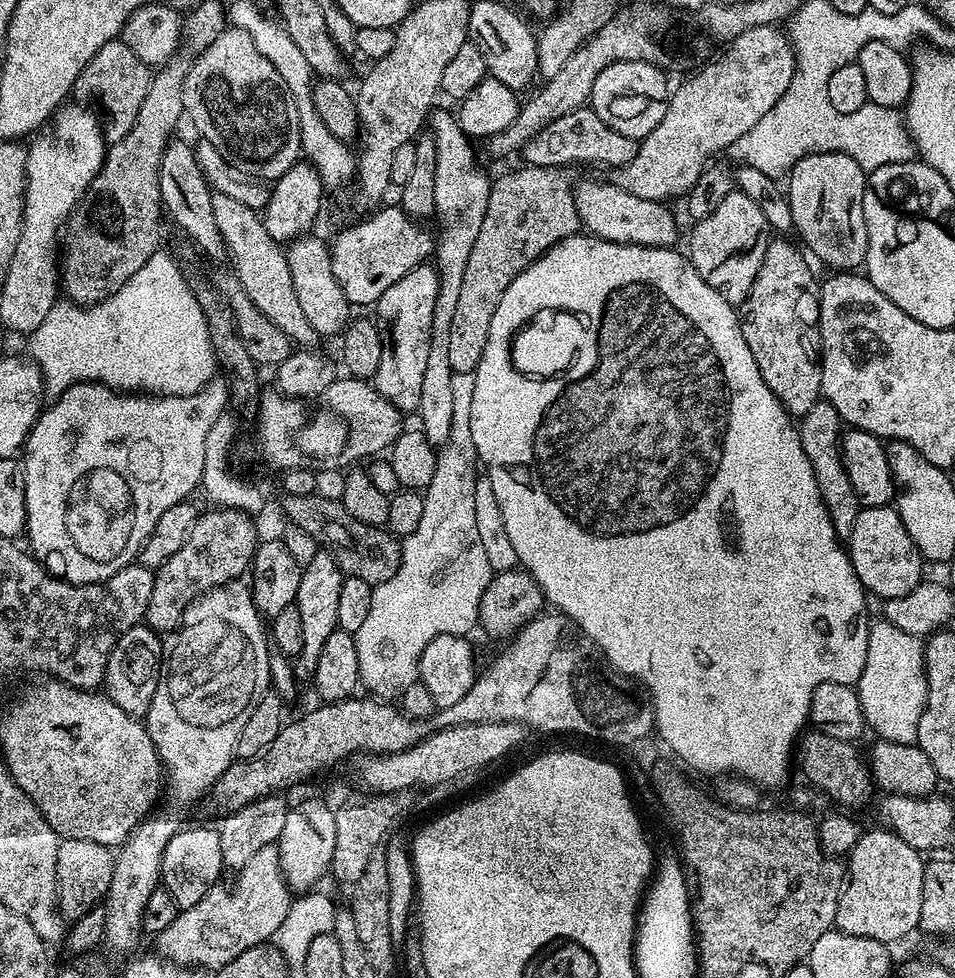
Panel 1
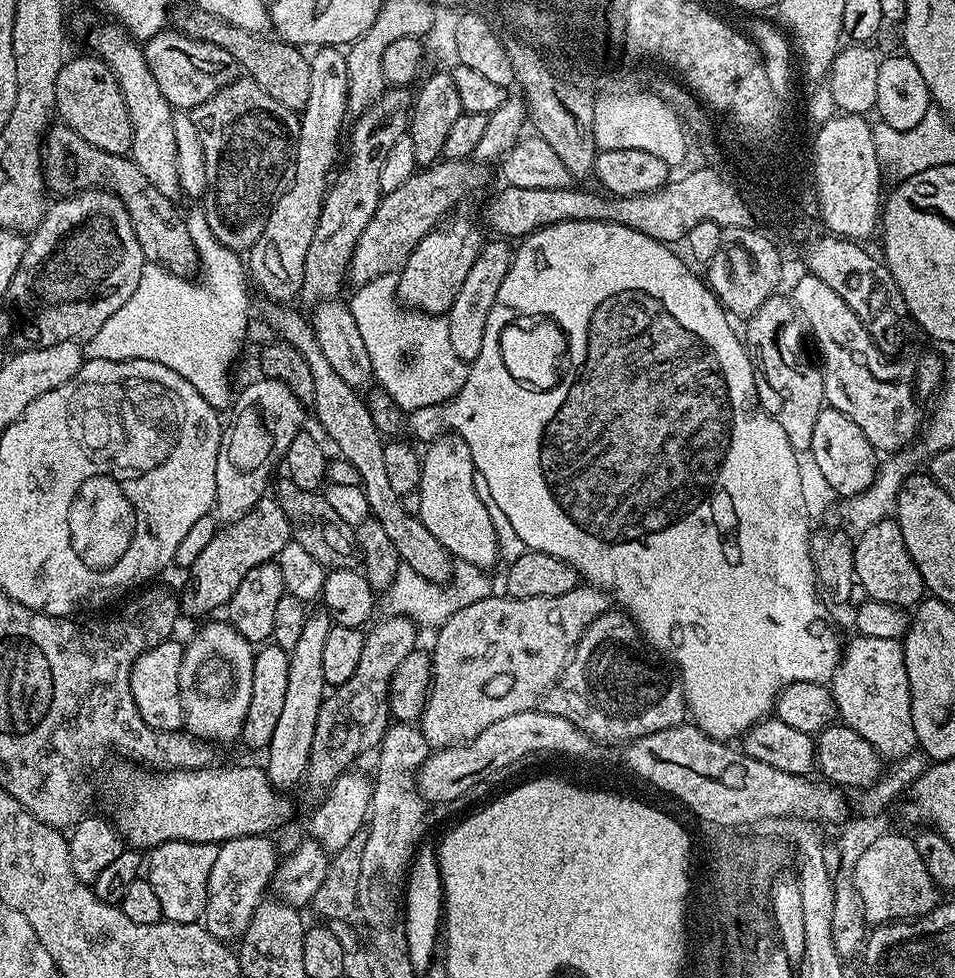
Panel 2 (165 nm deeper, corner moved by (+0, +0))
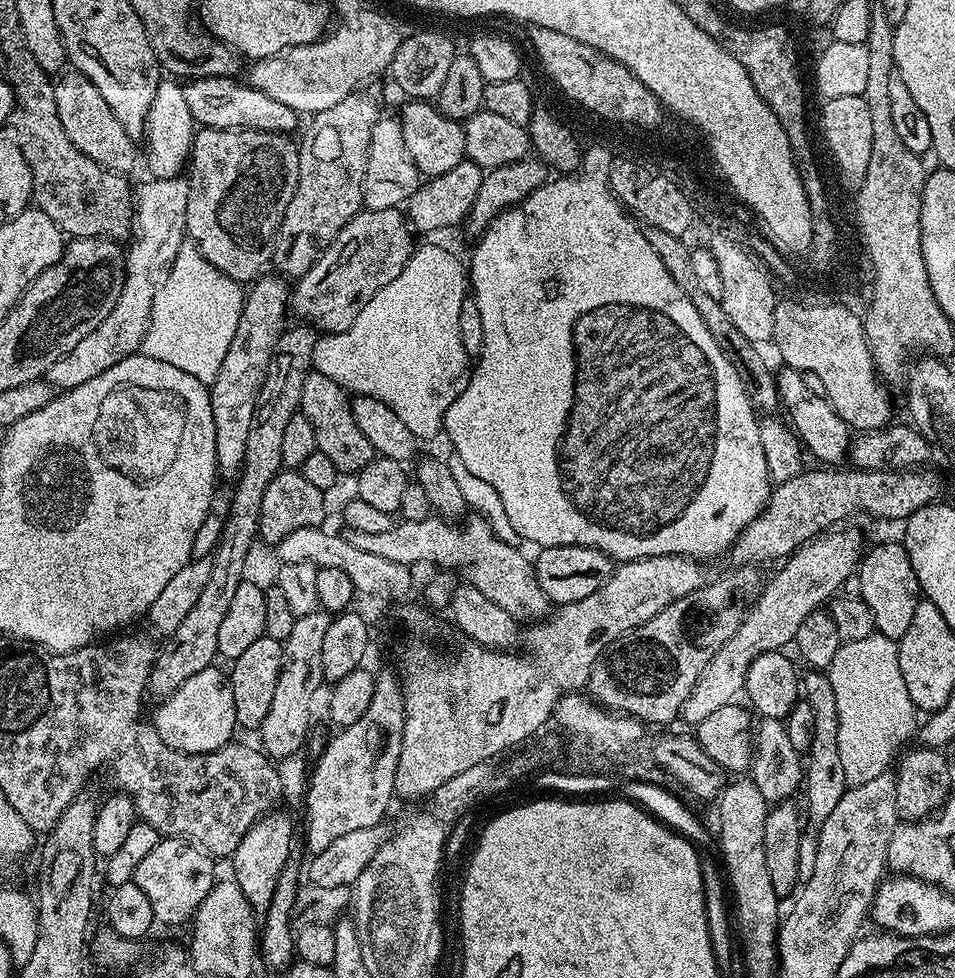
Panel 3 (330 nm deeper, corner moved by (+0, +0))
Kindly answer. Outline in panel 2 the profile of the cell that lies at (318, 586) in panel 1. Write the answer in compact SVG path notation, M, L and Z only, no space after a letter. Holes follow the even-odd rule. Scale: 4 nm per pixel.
M323 610L313 611L306 626L302 626L302 638L290 653L290 682L286 682L286 703L282 715L274 725L274 738L270 738L266 755L266 771L270 782L281 790L289 790L305 779L310 762L310 746L314 746L314 726L318 726L318 710L324 702L326 685L322 674L322 654L326 650L326 634L330 634L333 622Z

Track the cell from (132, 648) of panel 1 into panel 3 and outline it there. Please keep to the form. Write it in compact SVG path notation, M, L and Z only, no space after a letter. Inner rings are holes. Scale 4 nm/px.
M213 666L194 674L194 678L182 682L176 692L159 701L154 727L166 746L179 752L198 754L218 750L233 739L232 731L238 728L234 694L229 677L225 673L223 676L218 668Z

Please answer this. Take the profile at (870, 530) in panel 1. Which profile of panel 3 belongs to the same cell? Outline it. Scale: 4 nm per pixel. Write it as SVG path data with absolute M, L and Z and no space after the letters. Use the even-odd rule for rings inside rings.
M903 543L876 544L869 552L867 549L858 565L858 580L859 576L858 596L866 602L866 606L870 606L870 614L874 614L876 632L898 642L902 634L906 634L911 620L914 619L914 610L922 599L920 583Z

